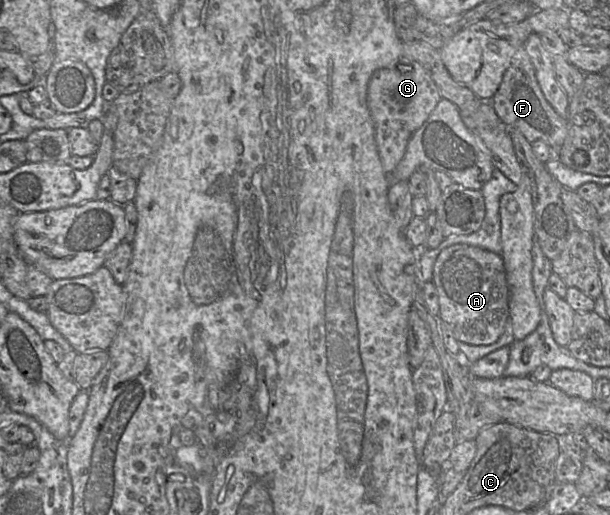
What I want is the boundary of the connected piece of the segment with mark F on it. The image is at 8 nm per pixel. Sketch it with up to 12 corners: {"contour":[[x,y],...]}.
{"contour":[[524,45],[491,103],[530,143],[561,148],[567,121],[545,98]]}

